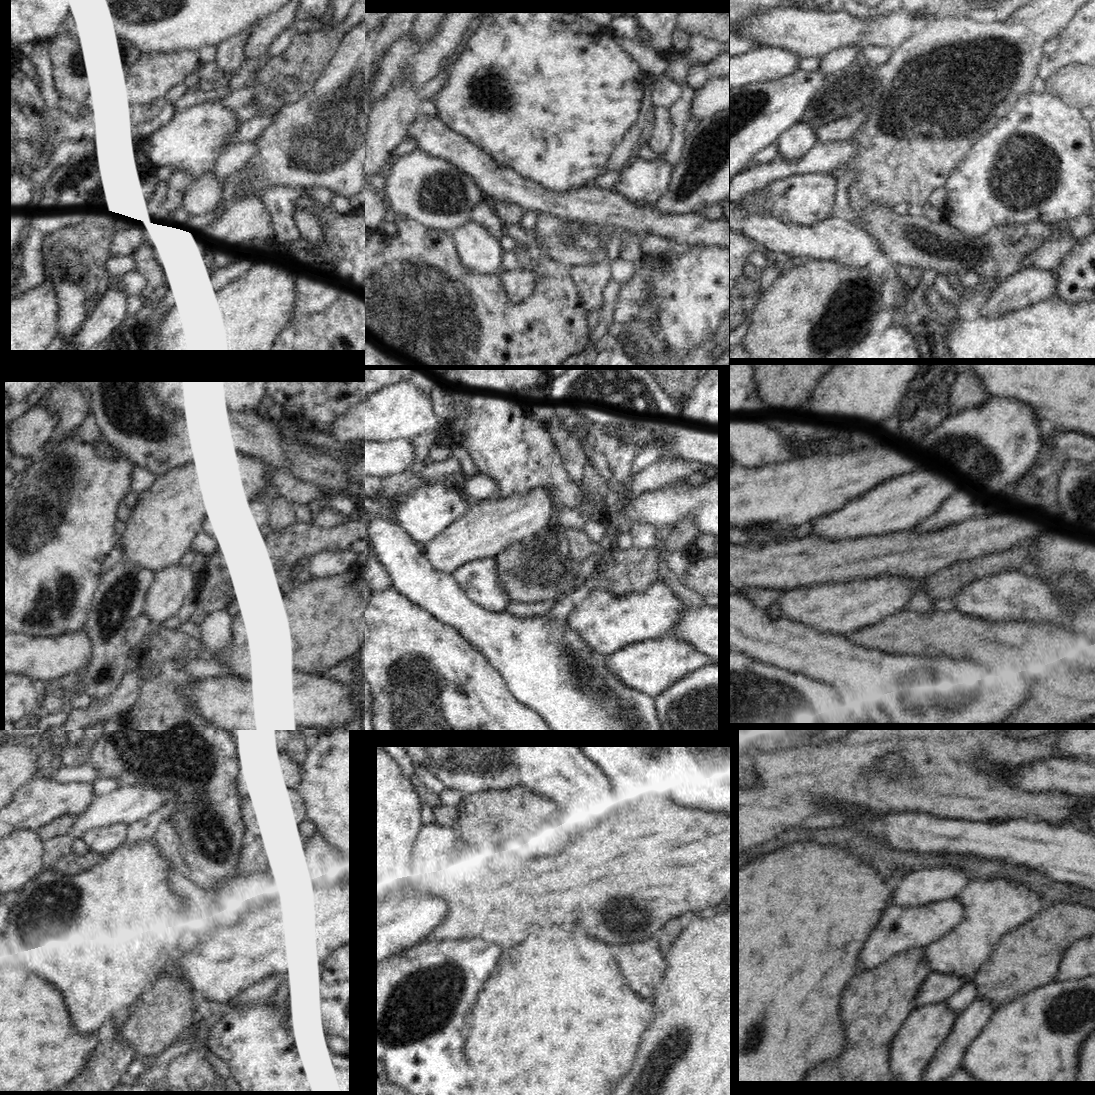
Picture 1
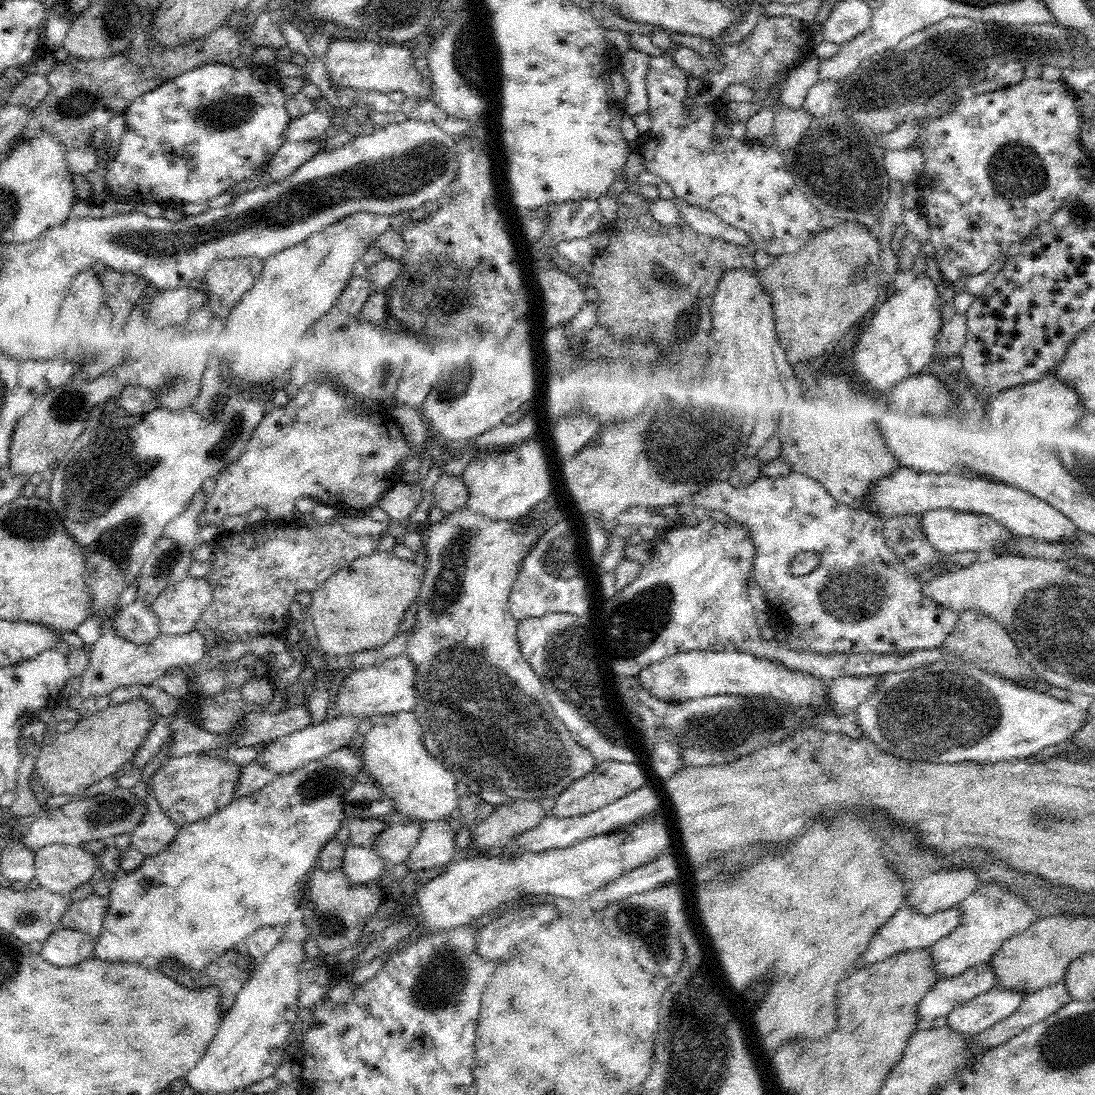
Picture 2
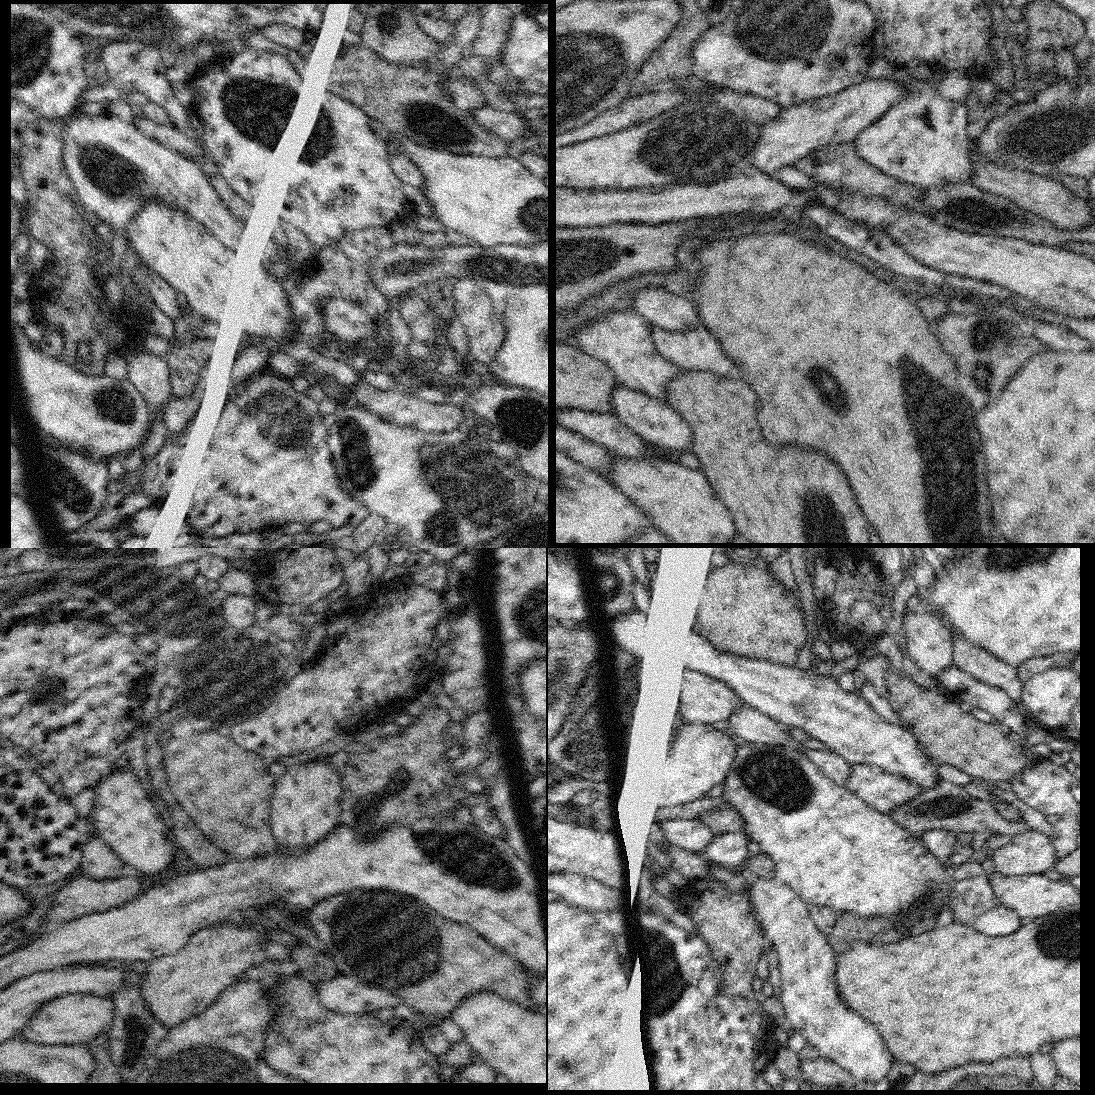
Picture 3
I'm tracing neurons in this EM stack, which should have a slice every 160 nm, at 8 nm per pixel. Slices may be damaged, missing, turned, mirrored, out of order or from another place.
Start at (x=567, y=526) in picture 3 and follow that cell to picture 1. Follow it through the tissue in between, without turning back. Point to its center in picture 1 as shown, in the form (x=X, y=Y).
(x=1032, y=1044)

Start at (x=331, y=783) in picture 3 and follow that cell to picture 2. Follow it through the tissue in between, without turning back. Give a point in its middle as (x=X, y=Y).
(x=747, y=367)

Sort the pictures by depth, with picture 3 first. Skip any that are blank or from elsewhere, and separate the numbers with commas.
3, 2, 1

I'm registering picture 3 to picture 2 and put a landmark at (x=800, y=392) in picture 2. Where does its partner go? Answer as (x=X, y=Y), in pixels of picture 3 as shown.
(x=255, y=893)

